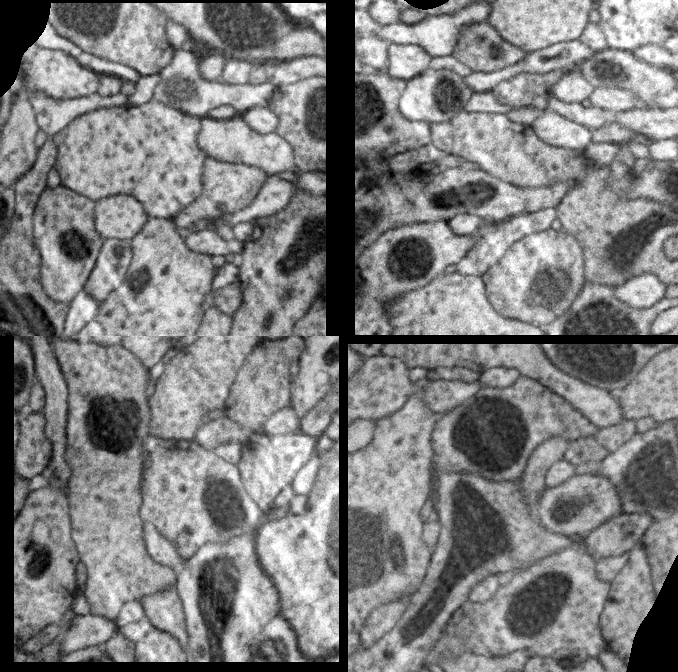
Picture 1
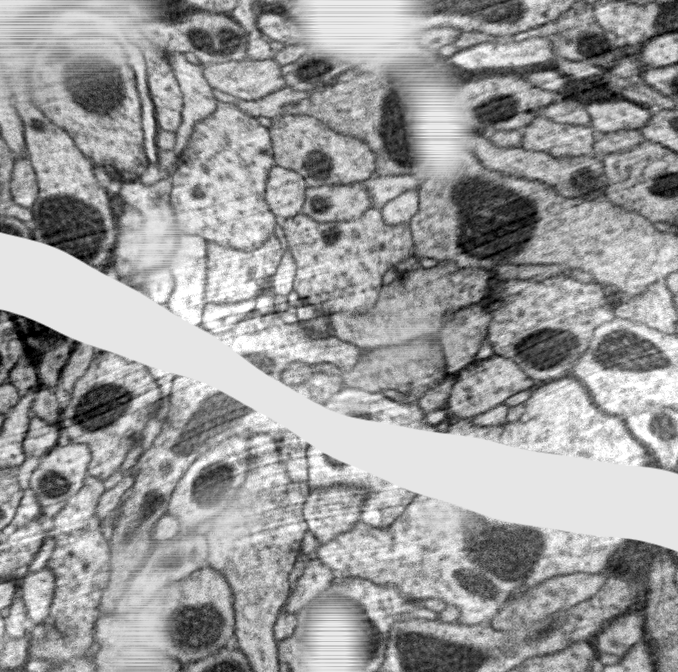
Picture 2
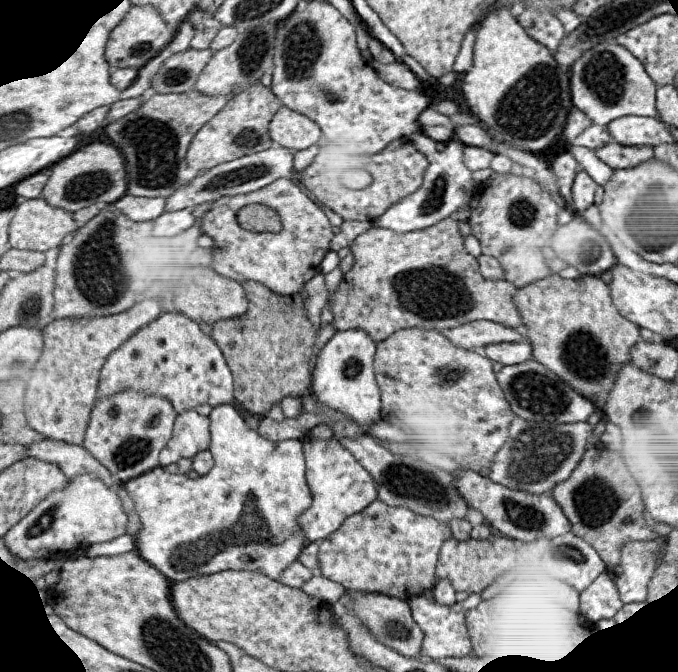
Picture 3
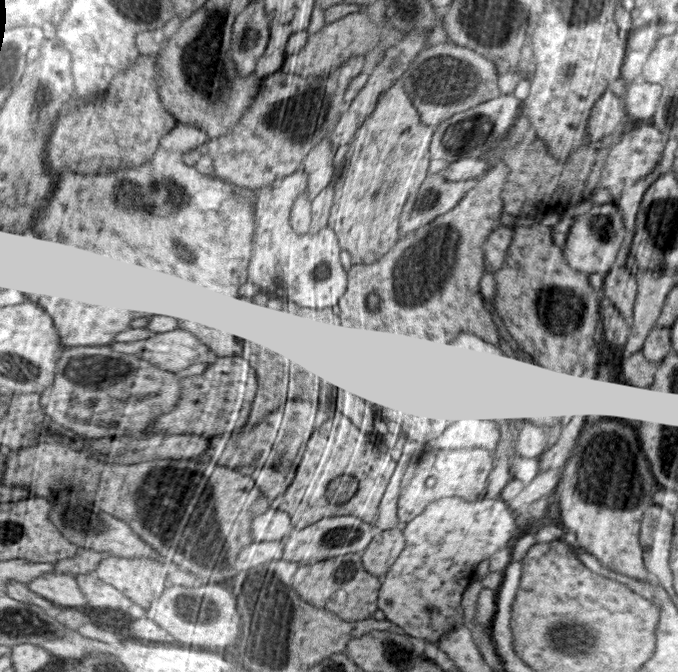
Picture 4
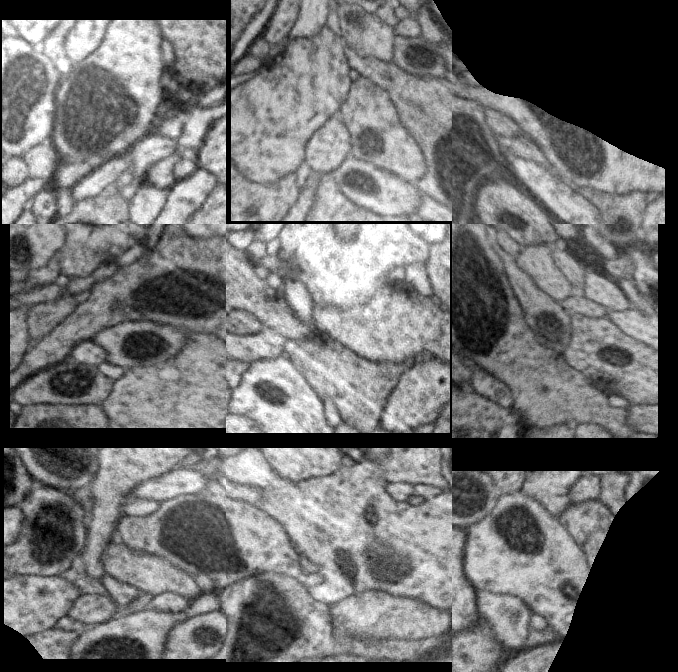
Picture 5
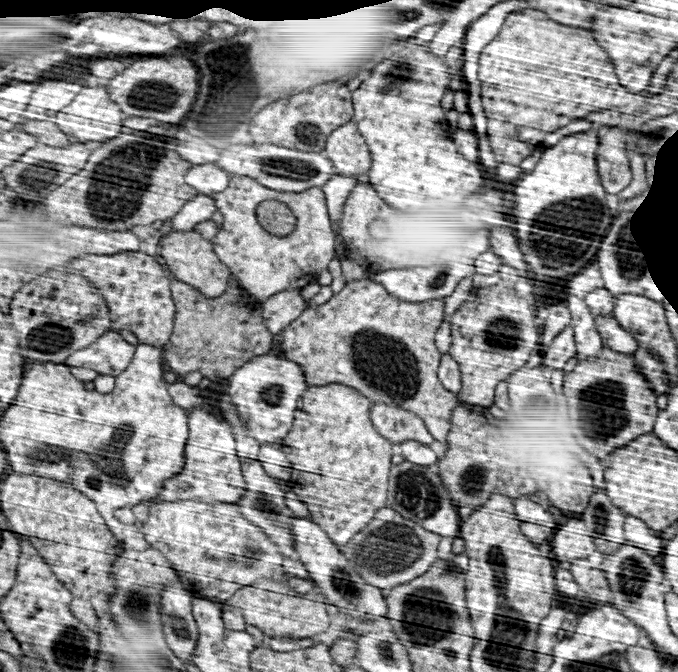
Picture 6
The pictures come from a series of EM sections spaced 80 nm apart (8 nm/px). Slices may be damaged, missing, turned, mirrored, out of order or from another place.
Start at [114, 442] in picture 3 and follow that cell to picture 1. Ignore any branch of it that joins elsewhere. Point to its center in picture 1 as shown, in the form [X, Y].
[193, 496]

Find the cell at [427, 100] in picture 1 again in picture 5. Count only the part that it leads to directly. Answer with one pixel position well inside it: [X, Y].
[31, 242]

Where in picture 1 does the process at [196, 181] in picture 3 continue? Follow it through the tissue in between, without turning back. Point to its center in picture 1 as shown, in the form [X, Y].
[113, 261]

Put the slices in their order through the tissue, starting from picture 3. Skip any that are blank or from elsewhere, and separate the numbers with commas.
3, 6, 4, 5, 2, 1

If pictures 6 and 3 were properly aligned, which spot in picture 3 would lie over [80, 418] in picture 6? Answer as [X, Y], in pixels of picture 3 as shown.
[206, 508]

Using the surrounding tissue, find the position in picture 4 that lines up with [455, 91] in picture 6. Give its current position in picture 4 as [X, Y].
[477, 608]

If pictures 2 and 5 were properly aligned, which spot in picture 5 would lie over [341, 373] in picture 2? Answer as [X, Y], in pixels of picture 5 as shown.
[288, 343]

